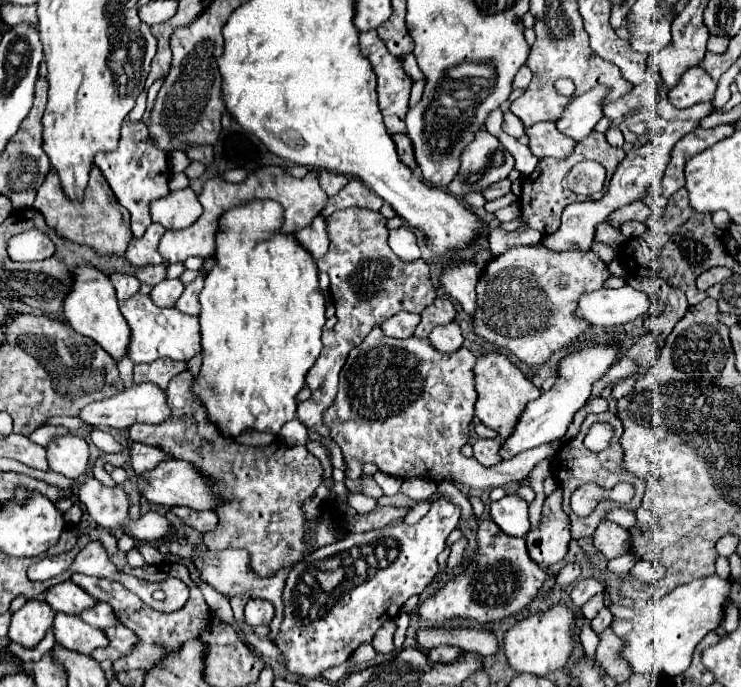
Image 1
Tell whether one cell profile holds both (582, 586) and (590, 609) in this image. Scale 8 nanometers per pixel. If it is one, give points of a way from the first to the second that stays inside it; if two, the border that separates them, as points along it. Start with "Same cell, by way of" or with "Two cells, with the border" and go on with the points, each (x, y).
Two cells, with the border (579, 609), (582, 606), (584, 606), (584, 604), (586, 604), (586, 602), (588, 602), (590, 598), (596, 596), (596, 594), (606, 593)

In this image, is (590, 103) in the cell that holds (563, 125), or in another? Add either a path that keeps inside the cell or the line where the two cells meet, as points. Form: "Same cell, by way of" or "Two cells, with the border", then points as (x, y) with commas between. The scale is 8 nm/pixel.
Same cell, by way of (576, 115)

